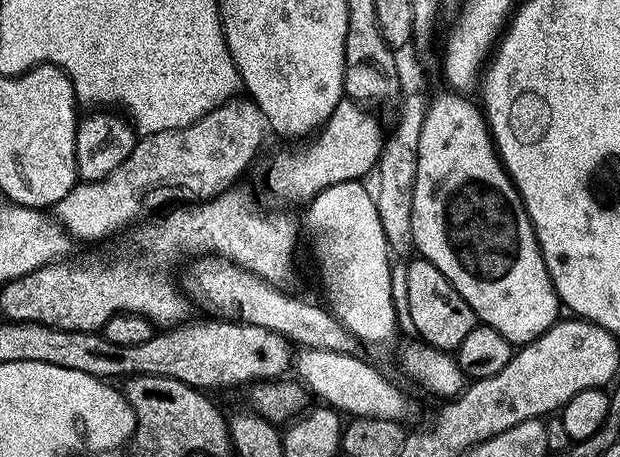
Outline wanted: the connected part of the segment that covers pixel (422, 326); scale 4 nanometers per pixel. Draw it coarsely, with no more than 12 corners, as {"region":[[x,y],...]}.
{"region":[[415,257],[404,307],[415,338],[455,352],[478,326],[442,269]]}

